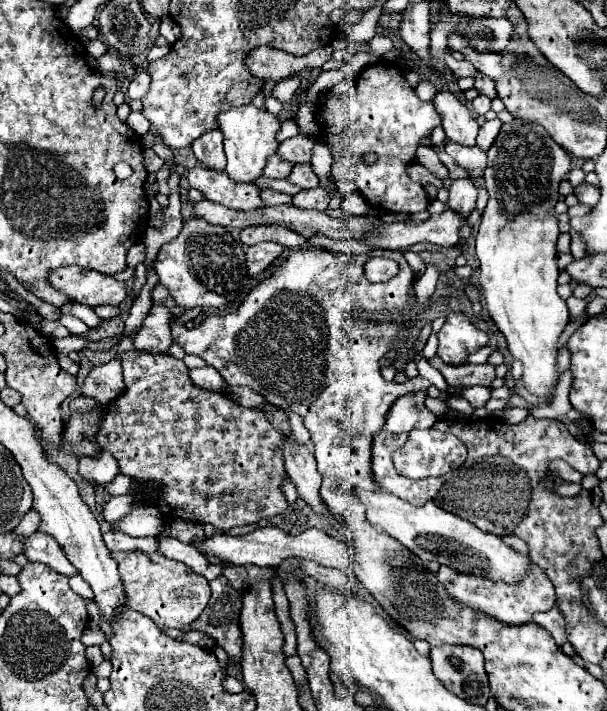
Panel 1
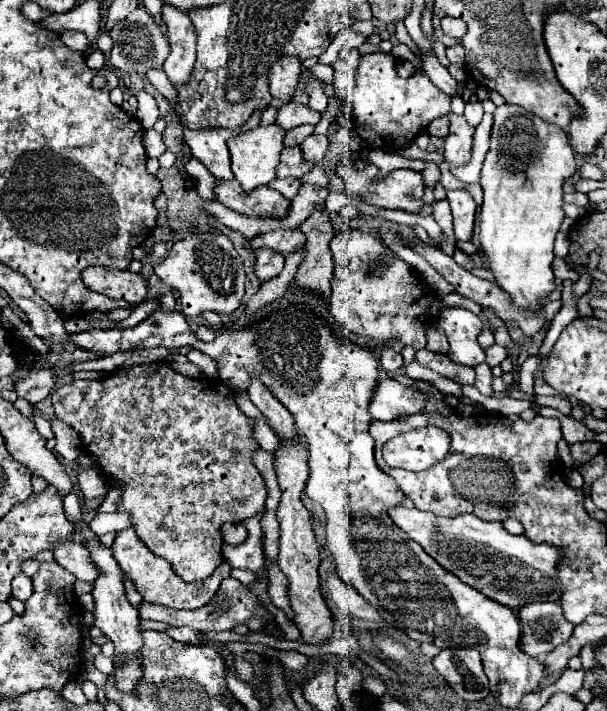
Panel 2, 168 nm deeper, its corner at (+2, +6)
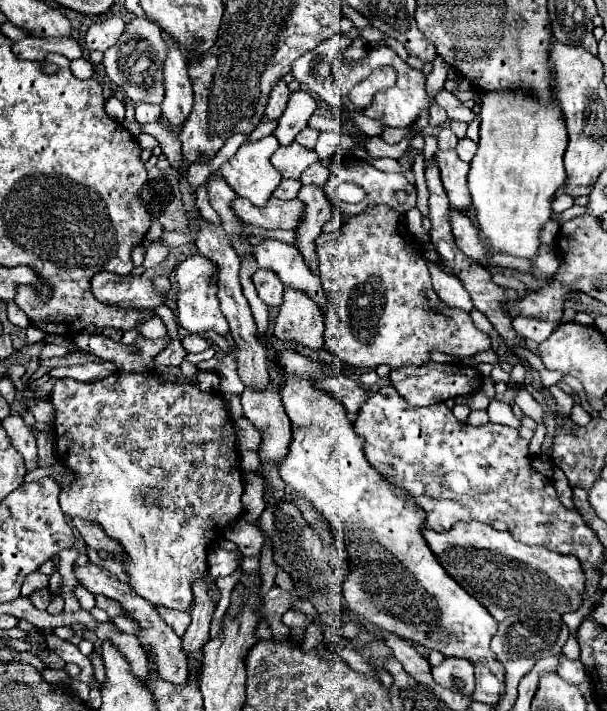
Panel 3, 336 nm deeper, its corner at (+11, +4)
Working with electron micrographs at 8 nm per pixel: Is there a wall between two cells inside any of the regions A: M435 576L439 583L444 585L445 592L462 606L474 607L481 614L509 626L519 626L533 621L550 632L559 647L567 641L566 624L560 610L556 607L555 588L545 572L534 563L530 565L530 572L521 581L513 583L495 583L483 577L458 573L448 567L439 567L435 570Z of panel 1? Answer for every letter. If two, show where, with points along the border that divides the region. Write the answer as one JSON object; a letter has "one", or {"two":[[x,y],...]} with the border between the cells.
{"A":{"two":[[555,607],[537,612],[532,617],[533,620]]}}

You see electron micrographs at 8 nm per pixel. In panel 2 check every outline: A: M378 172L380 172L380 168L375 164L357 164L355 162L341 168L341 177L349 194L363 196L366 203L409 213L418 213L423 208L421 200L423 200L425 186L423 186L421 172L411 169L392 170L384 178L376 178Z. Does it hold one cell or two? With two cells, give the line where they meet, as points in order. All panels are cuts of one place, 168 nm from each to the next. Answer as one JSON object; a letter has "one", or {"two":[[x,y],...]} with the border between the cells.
{"A":"one"}

